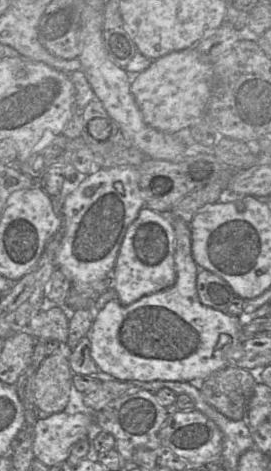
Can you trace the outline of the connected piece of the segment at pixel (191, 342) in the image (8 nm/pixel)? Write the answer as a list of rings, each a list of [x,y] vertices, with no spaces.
[[[180,218],[173,221],[175,232],[175,272],[173,286],[157,293],[142,297],[136,302],[123,306],[112,299],[98,312],[87,337],[91,342],[91,358],[100,371],[117,381],[174,381],[199,383],[214,372],[235,366],[243,356],[242,323],[239,317],[228,315],[204,306],[199,300],[196,280],[200,269],[192,255],[192,233],[190,224]]]

